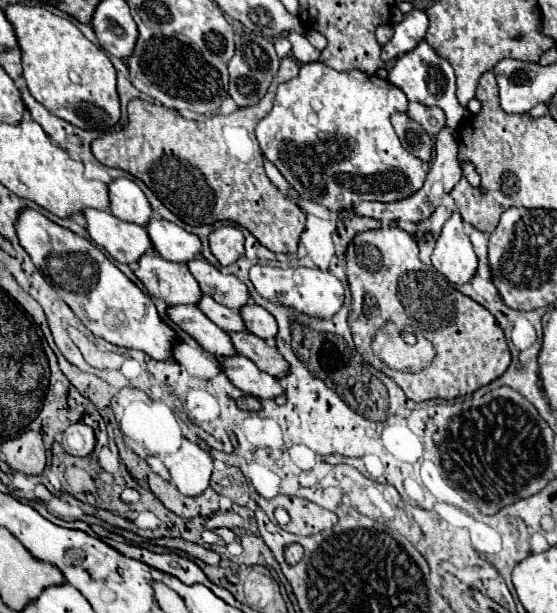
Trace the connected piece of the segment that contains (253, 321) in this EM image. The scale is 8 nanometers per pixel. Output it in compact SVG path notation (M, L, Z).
M249 301L239 313L243 315L243 321L245 321L245 327L249 333L253 333L265 341L275 339L279 325L277 325L277 319L267 309L257 305L255 301Z

